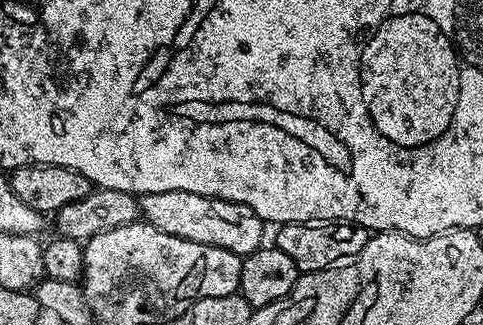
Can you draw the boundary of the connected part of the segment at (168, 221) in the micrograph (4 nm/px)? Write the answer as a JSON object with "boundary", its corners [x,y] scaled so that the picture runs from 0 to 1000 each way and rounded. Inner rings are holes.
{"boundary":[[[313,591],[290,600],[290,668],[313,686],[329,714],[395,738],[404,751],[429,751],[445,763],[470,763],[470,775],[511,785],[542,766],[551,742],[551,686],[511,628],[495,628],[460,609],[412,603],[404,591]]]}

